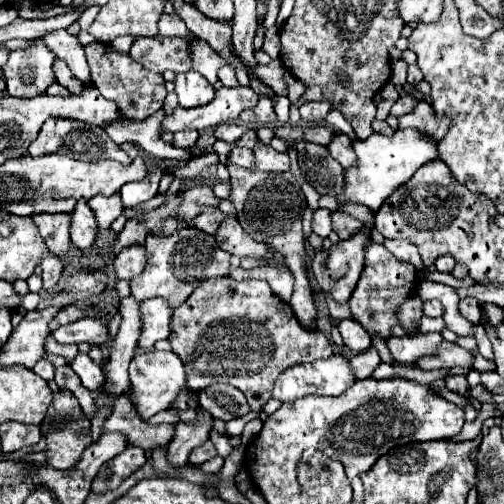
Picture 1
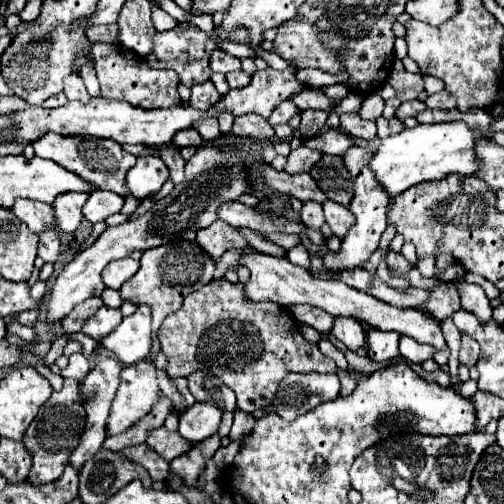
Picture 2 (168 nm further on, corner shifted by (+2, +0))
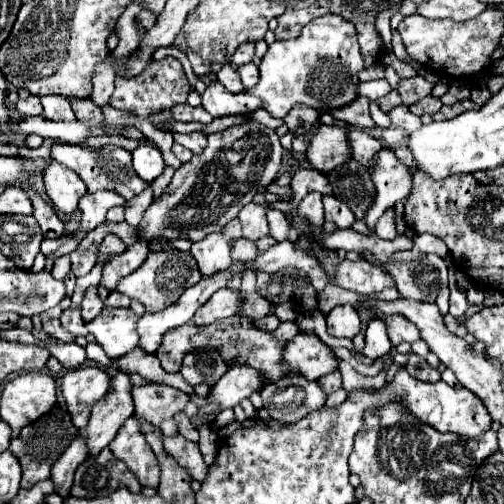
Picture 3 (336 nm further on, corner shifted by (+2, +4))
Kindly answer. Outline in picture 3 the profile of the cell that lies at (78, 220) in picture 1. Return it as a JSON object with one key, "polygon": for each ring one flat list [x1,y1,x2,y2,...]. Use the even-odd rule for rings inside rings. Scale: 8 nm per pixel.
{"polygon":[[55,161,51,163,51,167,47,167,43,181,45,181,45,191,53,201,53,205,67,215,77,209,79,199,87,193,87,187,83,185,81,177]]}

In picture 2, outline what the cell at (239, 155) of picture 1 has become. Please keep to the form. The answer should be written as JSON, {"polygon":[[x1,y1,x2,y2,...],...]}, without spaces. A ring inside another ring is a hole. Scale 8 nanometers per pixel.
{"polygon":[[263,163,263,179,271,189,277,189,279,193,287,193,291,197,297,197,299,201,317,201,323,203,327,195,315,185,313,177,309,173,289,175,289,173,277,173,269,163]]}

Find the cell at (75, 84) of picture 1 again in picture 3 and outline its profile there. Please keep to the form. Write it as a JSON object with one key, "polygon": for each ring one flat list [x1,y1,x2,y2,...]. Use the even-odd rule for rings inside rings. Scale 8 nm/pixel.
{"polygon":[[71,97,71,107,73,107,75,115,81,117,81,119,85,119,85,121,89,121,89,125,99,125,99,121,103,121,101,109,91,99]]}

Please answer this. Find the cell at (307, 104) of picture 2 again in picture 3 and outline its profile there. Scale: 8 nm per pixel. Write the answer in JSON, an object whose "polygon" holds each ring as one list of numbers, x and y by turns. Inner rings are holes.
{"polygon":[[357,97,355,101,351,101,349,105,343,105,343,107,337,107,337,109,331,109,329,113,333,113,335,119,339,121,345,121,353,127,359,127,359,129,369,129,369,127,375,127,371,115,369,115,369,99,367,97]]}

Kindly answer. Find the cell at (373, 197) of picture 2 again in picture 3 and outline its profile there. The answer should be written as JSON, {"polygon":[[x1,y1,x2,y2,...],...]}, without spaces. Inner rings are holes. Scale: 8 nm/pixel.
{"polygon":[[381,149,369,167,369,175,375,183,375,199,361,221,367,223,369,231,375,235,379,217,411,193,411,173,407,173,407,165,403,165,391,149]]}

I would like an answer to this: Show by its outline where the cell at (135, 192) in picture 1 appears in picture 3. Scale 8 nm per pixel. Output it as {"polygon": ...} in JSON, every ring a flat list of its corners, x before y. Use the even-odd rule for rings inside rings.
{"polygon":[[139,145,133,151,133,169,143,181,147,181,147,183,155,181,165,169,161,151,153,145]]}

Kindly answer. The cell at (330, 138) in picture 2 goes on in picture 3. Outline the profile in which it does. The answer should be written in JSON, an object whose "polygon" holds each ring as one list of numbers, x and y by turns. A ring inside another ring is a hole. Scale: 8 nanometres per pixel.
{"polygon":[[349,129,347,131,347,145,351,147,351,159,359,161,361,165,371,165,371,157,383,147,379,139,369,135,363,129]]}

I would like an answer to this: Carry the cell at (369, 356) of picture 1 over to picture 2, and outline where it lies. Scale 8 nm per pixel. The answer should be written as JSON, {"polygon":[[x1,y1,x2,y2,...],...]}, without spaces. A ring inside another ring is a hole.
{"polygon":[[339,371,337,377,339,377,339,381,341,381,339,397,347,397,347,395,351,395,351,391,353,391,355,385,357,385,357,377,355,377,355,373,353,373,353,371]]}

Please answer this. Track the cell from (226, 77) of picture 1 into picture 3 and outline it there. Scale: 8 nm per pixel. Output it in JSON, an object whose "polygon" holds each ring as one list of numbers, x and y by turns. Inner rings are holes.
{"polygon":[[247,63,243,65,243,69,239,69,239,77,243,81,243,87,253,87,259,81,259,69,255,63]]}

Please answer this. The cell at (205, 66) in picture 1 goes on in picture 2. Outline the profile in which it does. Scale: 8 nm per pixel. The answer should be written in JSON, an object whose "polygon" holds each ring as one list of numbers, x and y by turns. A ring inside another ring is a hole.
{"polygon":[[221,49,211,53,211,69,217,73,231,73,231,71,241,71,241,61]]}

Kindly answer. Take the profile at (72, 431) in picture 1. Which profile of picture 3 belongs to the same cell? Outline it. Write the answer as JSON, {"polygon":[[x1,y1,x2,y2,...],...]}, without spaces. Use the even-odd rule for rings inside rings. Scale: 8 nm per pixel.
{"polygon":[[57,405,53,407,47,415,43,415,41,419,29,423,27,427,21,429,21,435,17,439,11,441,11,451,19,457,21,469,23,469,23,479,21,479,21,487,33,487,39,481,45,481,51,477,51,467,53,463,61,457,61,453,71,445,71,441,77,437,77,427,71,419,71,413]]}

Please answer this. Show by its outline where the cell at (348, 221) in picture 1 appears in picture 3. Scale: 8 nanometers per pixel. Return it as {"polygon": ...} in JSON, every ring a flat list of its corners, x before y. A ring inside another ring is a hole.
{"polygon":[[323,197,323,207,325,207,325,219,333,221,339,229,349,229,355,223,355,215,343,201,335,197]]}

